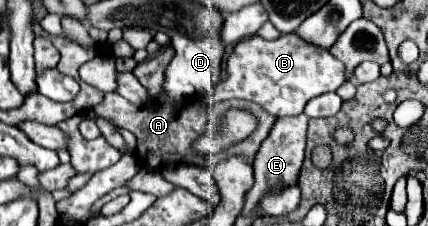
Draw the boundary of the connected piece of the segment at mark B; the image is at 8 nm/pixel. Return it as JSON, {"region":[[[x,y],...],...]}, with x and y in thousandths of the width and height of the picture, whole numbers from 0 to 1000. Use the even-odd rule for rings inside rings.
{"region":[[[666,146],[643,181],[619,181],[605,155],[568,173],[530,270],[530,350],[521,350],[493,412],[502,447],[582,438],[619,473],[643,518],[699,509],[713,456],[741,420],[787,403],[806,367],[806,296],[773,252],[769,226],[713,199],[685,146]]]}

